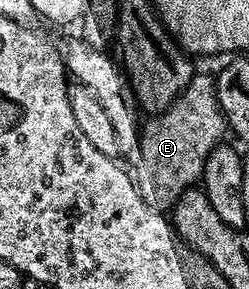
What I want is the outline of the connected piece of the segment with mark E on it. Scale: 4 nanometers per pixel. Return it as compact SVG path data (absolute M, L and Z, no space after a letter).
M196 74L174 99L168 110L151 115L141 125L136 157L138 192L148 206L159 210L173 209L174 203L202 179L204 162L217 144L223 143L228 129L216 98L215 77Z

